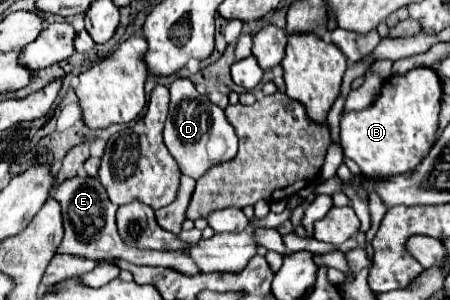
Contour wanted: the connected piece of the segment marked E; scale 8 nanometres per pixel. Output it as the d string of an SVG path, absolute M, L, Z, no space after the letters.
M72 177L62 181L52 195L62 205L62 219L64 219L64 239L58 247L58 253L72 253L72 255L86 255L94 259L124 259L134 265L158 265L158 267L174 267L182 275L196 275L198 267L188 255L174 253L174 251L140 251L136 247L126 247L116 231L116 205L110 203L106 189L96 177Z

